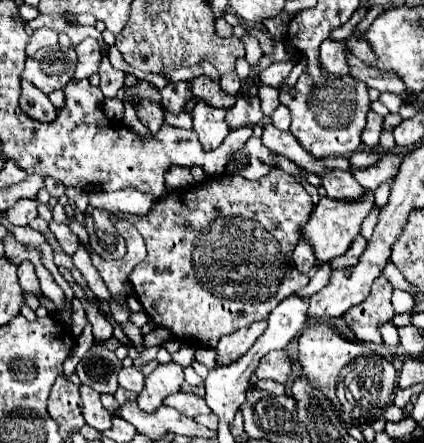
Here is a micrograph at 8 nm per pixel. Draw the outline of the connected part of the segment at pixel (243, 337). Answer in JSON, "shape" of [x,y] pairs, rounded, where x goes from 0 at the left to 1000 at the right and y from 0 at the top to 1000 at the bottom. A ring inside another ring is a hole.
{"shape":[[[611,722],[587,740],[526,758],[512,777],[517,822],[545,822],[550,813],[559,813],[559,804],[573,804],[592,786],[592,777],[601,777],[601,767],[625,749],[625,740],[630,740],[630,722]]]}

